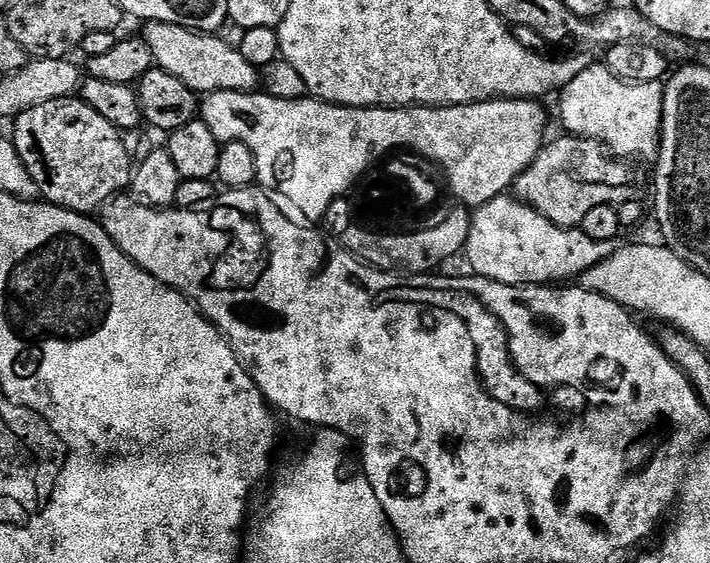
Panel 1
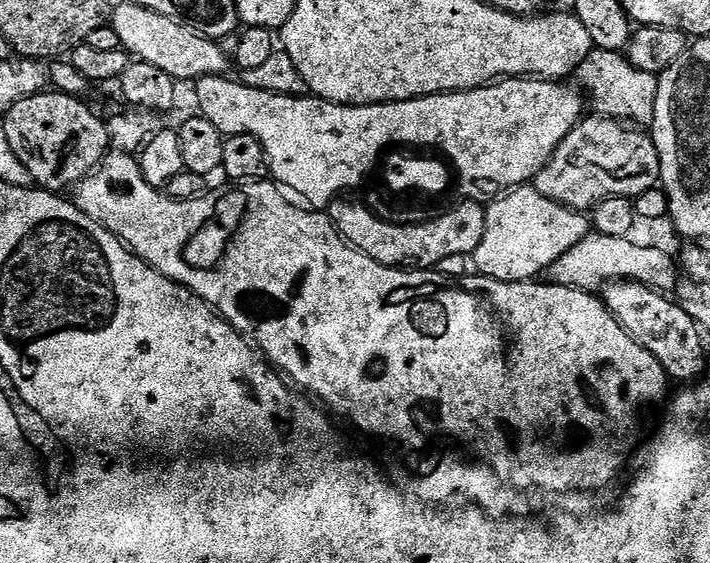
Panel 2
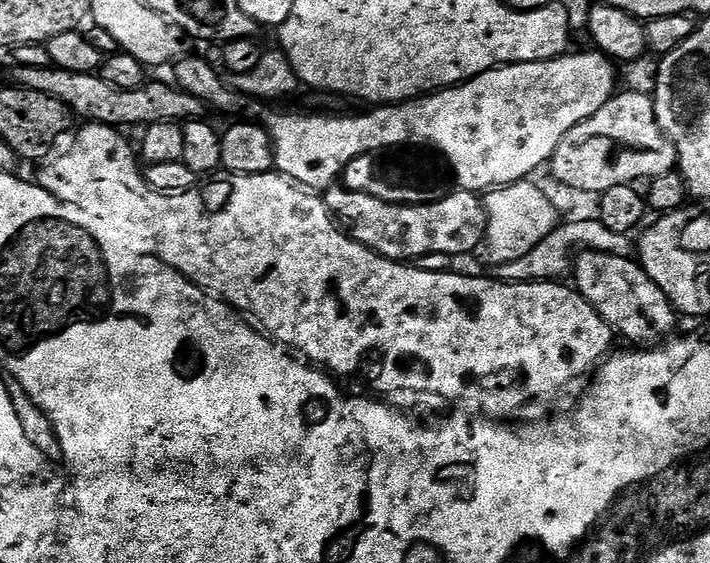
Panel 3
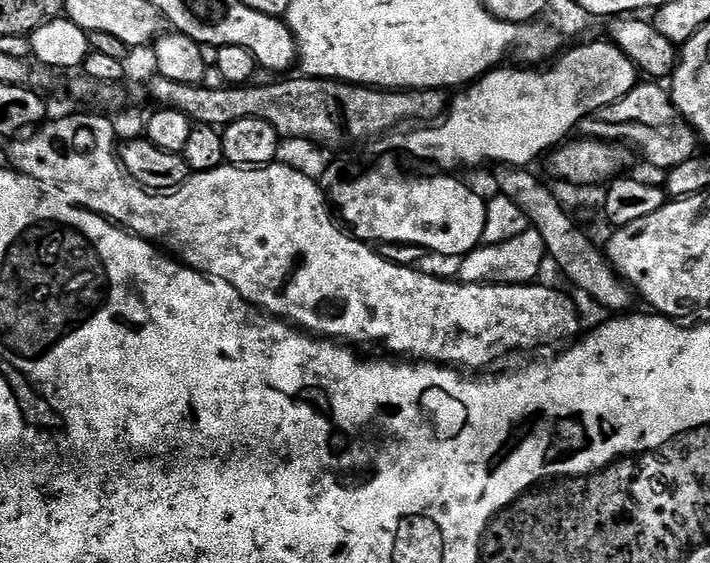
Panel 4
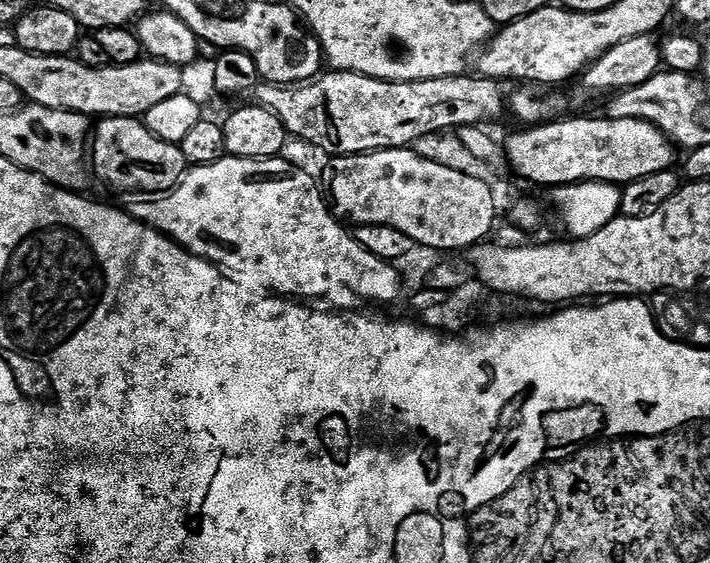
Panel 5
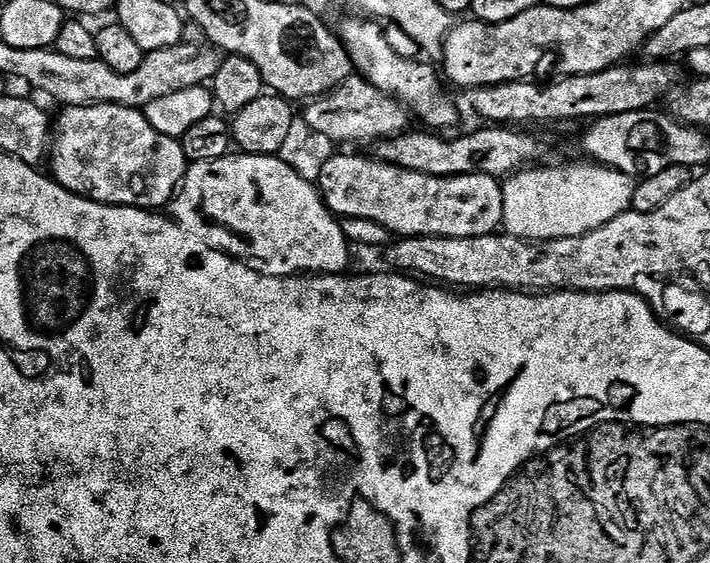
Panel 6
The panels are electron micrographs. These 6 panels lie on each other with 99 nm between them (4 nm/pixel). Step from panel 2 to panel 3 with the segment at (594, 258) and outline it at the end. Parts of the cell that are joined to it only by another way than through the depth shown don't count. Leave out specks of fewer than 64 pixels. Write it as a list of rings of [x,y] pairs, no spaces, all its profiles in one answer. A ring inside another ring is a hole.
[[[598,218],[568,224],[561,223],[528,254],[515,259],[514,262],[497,265],[492,274],[495,279],[503,280],[504,283],[531,283],[554,280],[561,277],[558,275],[569,271],[572,262],[572,251],[570,252],[572,246],[577,245],[578,248],[627,255],[630,252],[628,251],[630,248],[628,239],[630,238],[625,233],[607,229],[605,224]]]

